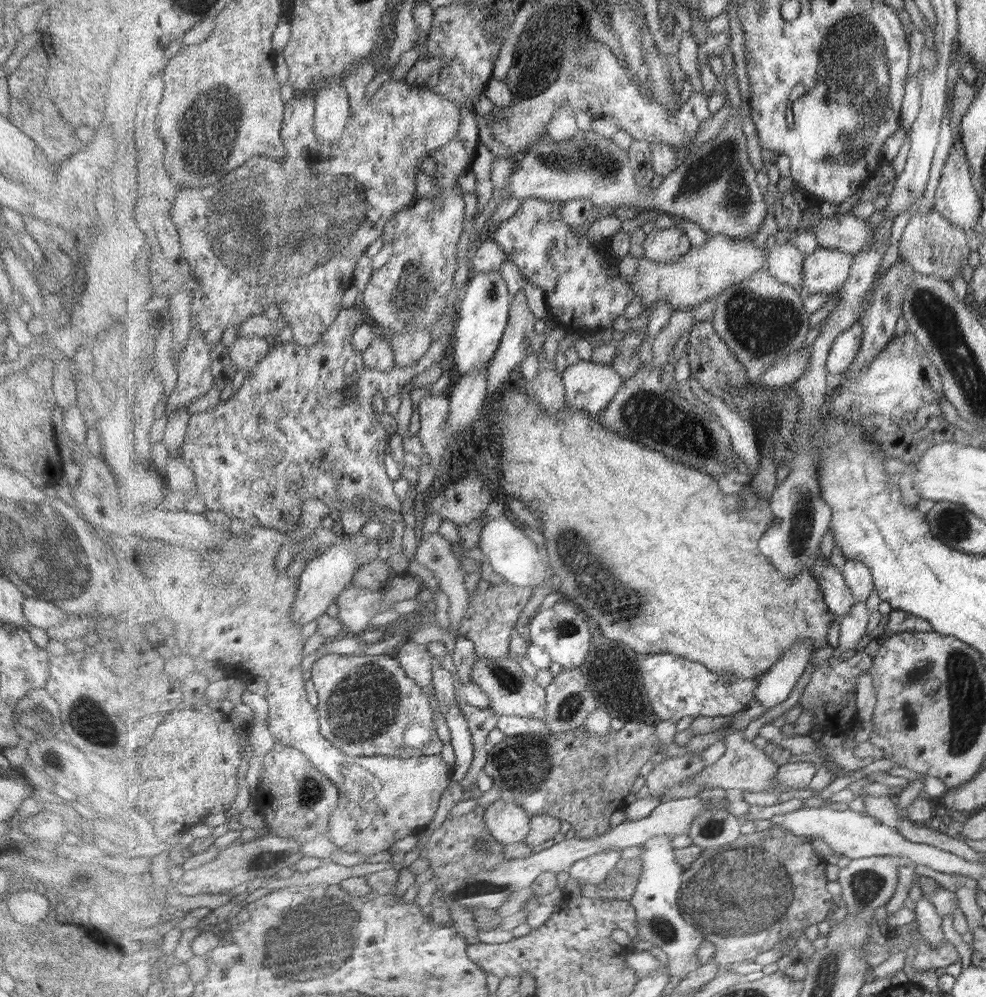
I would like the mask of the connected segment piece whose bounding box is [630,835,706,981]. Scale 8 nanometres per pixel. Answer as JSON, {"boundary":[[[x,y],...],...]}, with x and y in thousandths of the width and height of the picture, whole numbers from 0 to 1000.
{"boundary":[[[665,839],[652,849],[654,854],[648,858],[650,875],[647,881],[647,889],[640,901],[639,906],[645,911],[648,931],[646,937],[650,943],[659,944],[669,951],[676,959],[675,969],[678,979],[686,979],[689,984],[693,983],[699,975],[705,975],[712,968],[709,958],[709,950],[716,942],[714,934],[706,927],[699,927],[691,911],[687,907],[687,899],[691,895],[691,881],[693,872],[685,864],[685,851],[681,848],[682,839]]]}

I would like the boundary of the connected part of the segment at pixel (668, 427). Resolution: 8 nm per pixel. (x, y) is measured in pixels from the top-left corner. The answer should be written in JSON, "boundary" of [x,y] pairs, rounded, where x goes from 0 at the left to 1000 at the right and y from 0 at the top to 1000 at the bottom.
{"boundary":[[[704,309],[684,311],[678,325],[662,343],[661,364],[652,368],[641,379],[633,380],[628,394],[605,419],[615,430],[633,435],[687,463],[713,471],[731,481],[731,477],[743,469],[749,471],[746,458],[748,453],[743,447],[739,431],[732,423],[727,423],[727,418],[715,417],[713,410],[699,399],[689,399],[686,392],[674,387],[671,382],[671,367],[677,368],[683,348],[704,329],[703,316]]]}

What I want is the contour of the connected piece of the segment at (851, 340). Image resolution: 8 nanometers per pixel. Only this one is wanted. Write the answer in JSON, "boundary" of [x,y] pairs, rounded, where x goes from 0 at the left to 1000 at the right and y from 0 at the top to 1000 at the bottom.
{"boundary":[[[869,324],[863,331],[855,333],[847,344],[840,357],[840,373],[856,374],[861,371],[875,344],[875,327]]]}

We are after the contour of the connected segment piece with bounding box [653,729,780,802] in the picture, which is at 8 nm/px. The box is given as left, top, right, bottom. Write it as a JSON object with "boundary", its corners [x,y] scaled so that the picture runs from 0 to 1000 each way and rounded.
{"boundary":[[[739,731],[738,738],[735,740],[735,756],[727,764],[716,768],[707,779],[681,789],[674,797],[666,800],[670,804],[681,804],[681,802],[695,802],[695,800],[705,800],[709,798],[711,792],[715,790],[731,790],[734,792],[749,792],[752,795],[768,795],[784,793],[784,783],[788,779],[790,768],[776,755],[766,748],[764,742],[756,742],[756,734],[752,732]]]}

